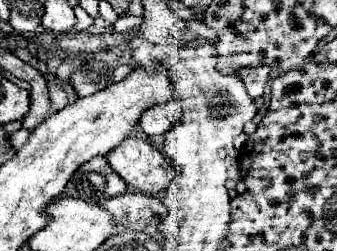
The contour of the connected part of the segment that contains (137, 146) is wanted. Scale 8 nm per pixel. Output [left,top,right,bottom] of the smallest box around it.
[106,137,176,195]

